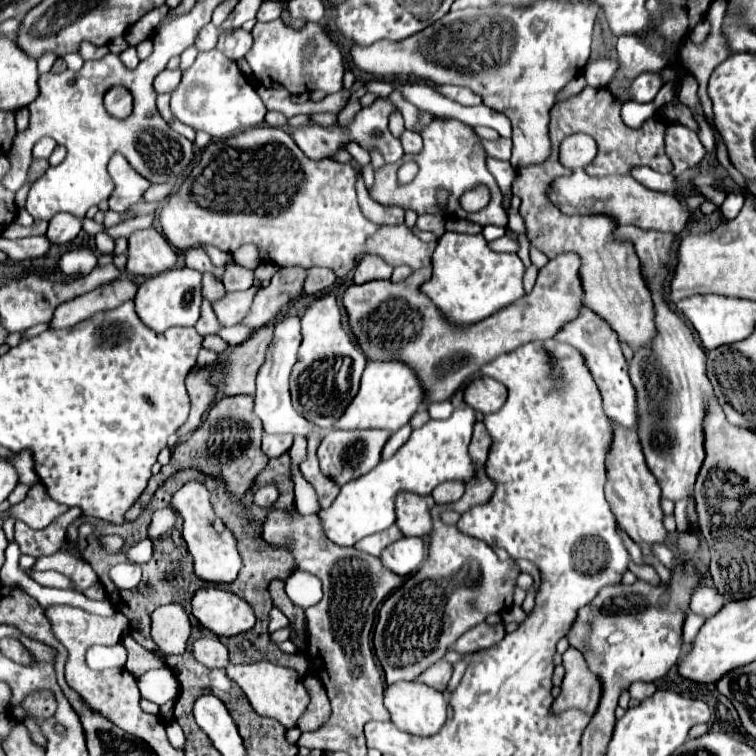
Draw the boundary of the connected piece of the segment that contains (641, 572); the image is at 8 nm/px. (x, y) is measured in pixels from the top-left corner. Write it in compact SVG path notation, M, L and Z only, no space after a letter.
M630 562L630 564L628 564L628 570L630 570L630 572L634 572L638 578L650 582L650 584L654 586L658 586L661 581L655 569L650 565L640 566L640 564Z

